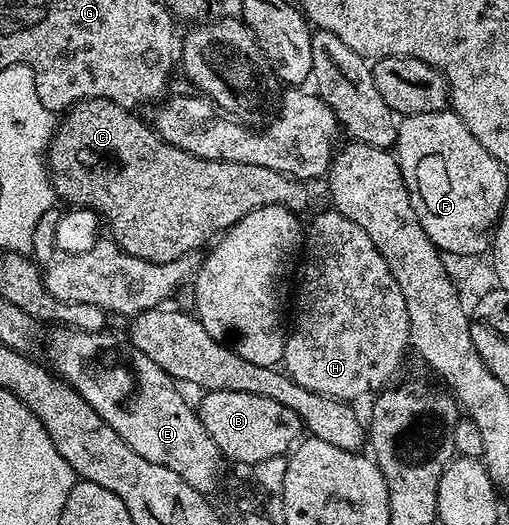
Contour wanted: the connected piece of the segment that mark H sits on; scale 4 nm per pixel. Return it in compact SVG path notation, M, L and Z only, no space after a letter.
M335 210L328 211L314 218L303 240L305 265L297 284L293 328L291 324L285 337L283 371L308 392L357 402L360 396L376 393L392 381L389 379L400 366L405 348L407 352L410 347L407 302L403 302L403 290L399 290L399 282L395 282L391 270L387 270L383 254L375 250L375 242L371 242L371 238L367 238L351 218Z

